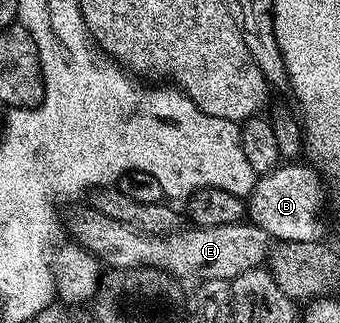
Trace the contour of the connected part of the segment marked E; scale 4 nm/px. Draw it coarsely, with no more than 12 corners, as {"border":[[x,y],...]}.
{"border":[[68,206],[73,241],[114,270],[235,279],[271,238],[240,221],[144,235],[92,206]]}

